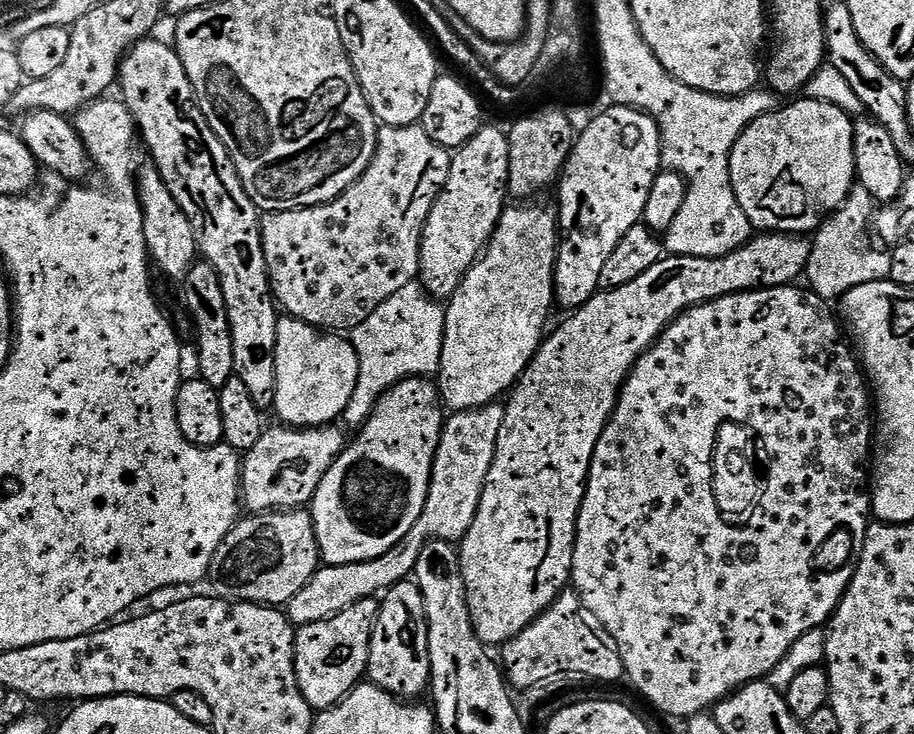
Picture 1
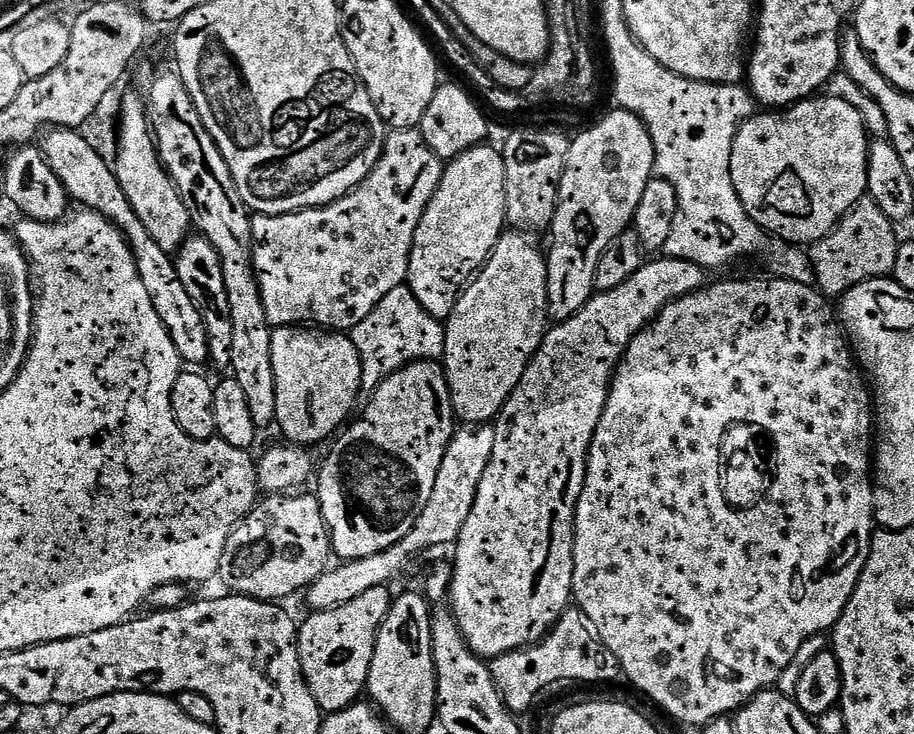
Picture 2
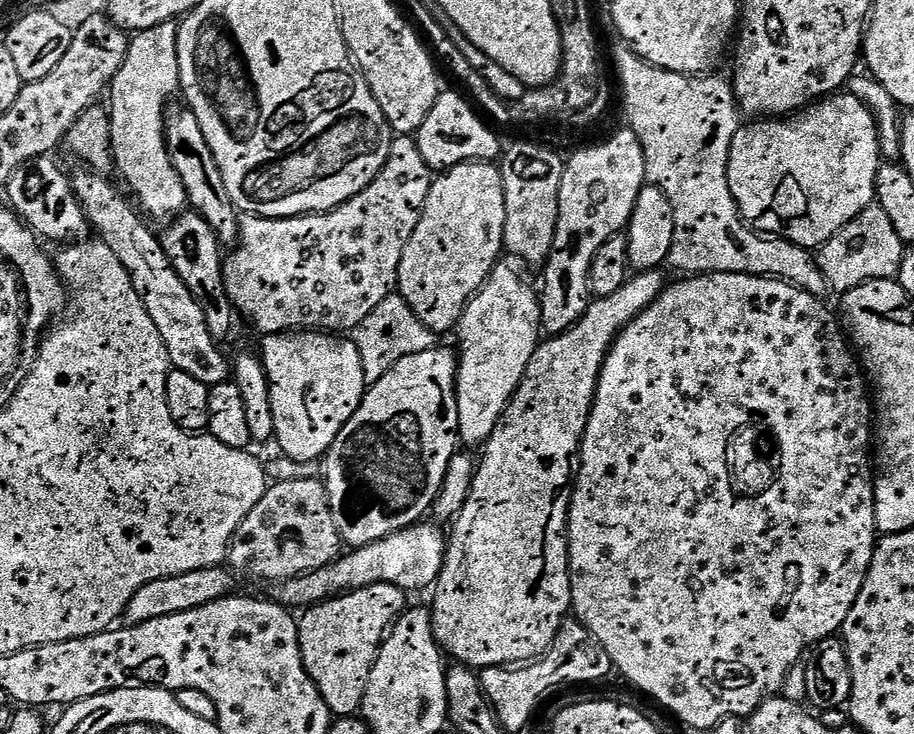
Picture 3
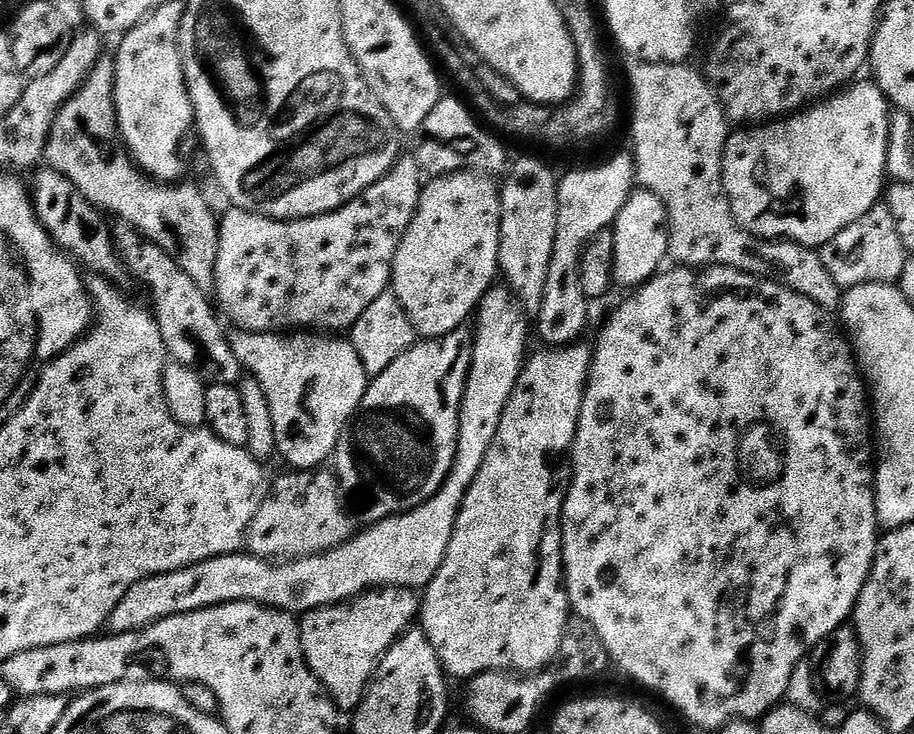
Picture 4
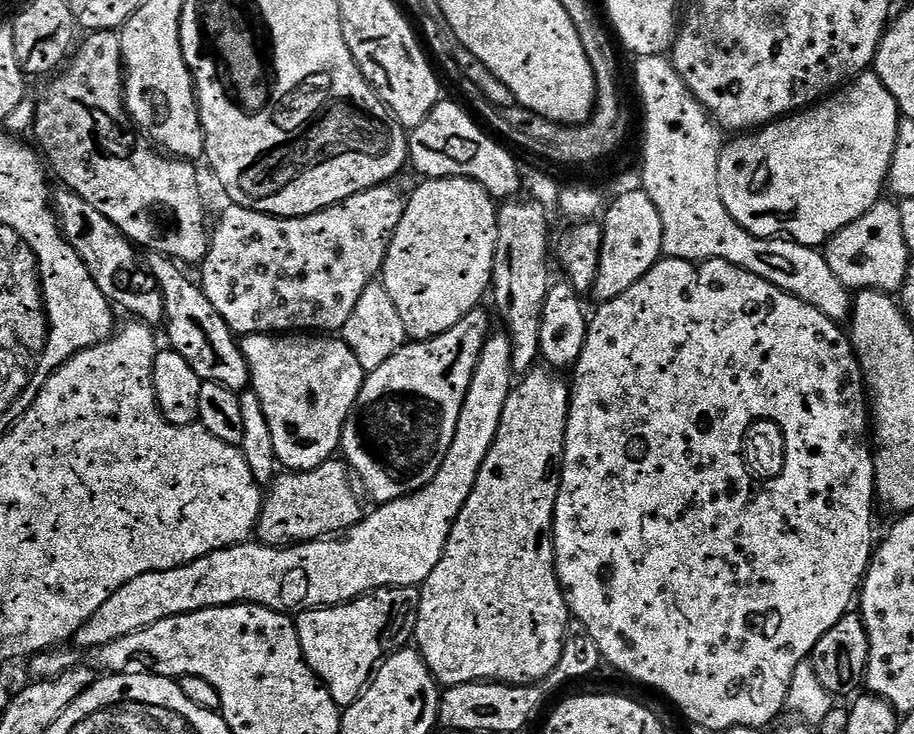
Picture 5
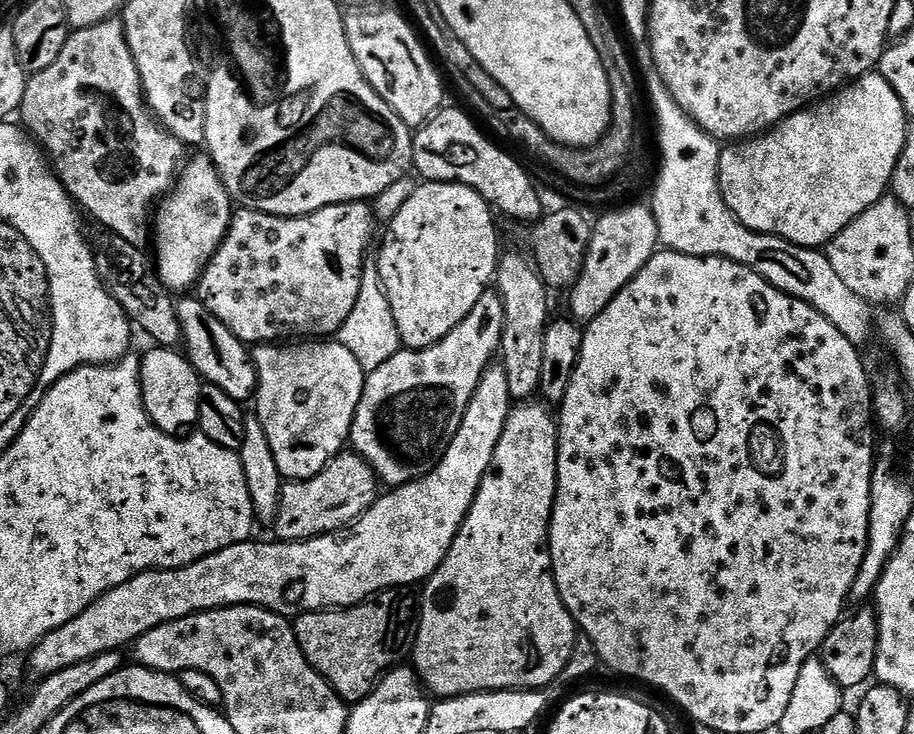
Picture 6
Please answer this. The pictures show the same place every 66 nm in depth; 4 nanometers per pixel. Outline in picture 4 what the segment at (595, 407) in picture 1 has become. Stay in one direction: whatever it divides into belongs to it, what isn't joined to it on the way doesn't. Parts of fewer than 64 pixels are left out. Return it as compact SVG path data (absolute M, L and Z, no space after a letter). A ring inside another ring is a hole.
M573 342L563 346L548 346L543 350L545 352L536 352L527 357L524 362L524 367L520 369L520 377L514 386L514 390L510 394L510 398L506 402L506 406L502 410L502 422L498 422L498 434L494 438L494 442L490 446L490 450L486 450L486 458L482 462L482 466L478 470L478 474L472 479L472 485L468 488L468 493L464 495L464 501L460 507L460 512L456 515L456 524L452 527L452 537L448 543L448 548L444 551L444 558L440 561L435 569L436 577L428 584L428 589L425 590L424 596L422 592L422 603L418 613L418 624L422 631L426 634L426 638L430 642L430 646L434 646L434 650L438 654L441 665L449 677L457 676L461 682L467 681L469 678L476 676L479 672L504 672L507 670L512 674L535 674L551 665L553 661L560 655L560 642L564 640L564 629L568 626L570 619L570 605L568 602L568 591L564 588L564 556L560 553L562 550L562 538L560 537L560 509L564 503L564 492L556 485L556 471L560 468L560 463L565 463L566 457L569 455L572 439L576 436L576 426L580 417L580 406L584 397L584 386L587 383L588 367L592 364L592 348L589 345L582 344L583 342Z

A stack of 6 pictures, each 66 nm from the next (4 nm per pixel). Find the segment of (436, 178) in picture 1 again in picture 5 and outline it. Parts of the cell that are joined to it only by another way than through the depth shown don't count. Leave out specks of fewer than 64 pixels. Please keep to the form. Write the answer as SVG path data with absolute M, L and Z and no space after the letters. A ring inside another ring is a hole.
M391 183L379 184L377 188L368 188L365 192L359 192L350 198L346 198L340 204L334 205L333 208L321 207L309 216L296 214L297 216L293 220L287 220L284 216L267 216L264 210L245 208L239 202L233 203L233 208L228 208L221 214L216 228L214 224L208 252L204 256L202 267L199 269L199 272L201 272L200 276L198 275L198 283L204 289L206 298L210 298L210 303L214 305L214 310L218 310L218 314L222 314L226 326L230 326L233 333L240 338L253 336L254 334L339 333L346 326L350 314L354 314L354 306L358 306L358 298L362 298L366 286L373 283L381 275L392 235L404 213L405 197L403 195L400 197L399 190L392 187Z

